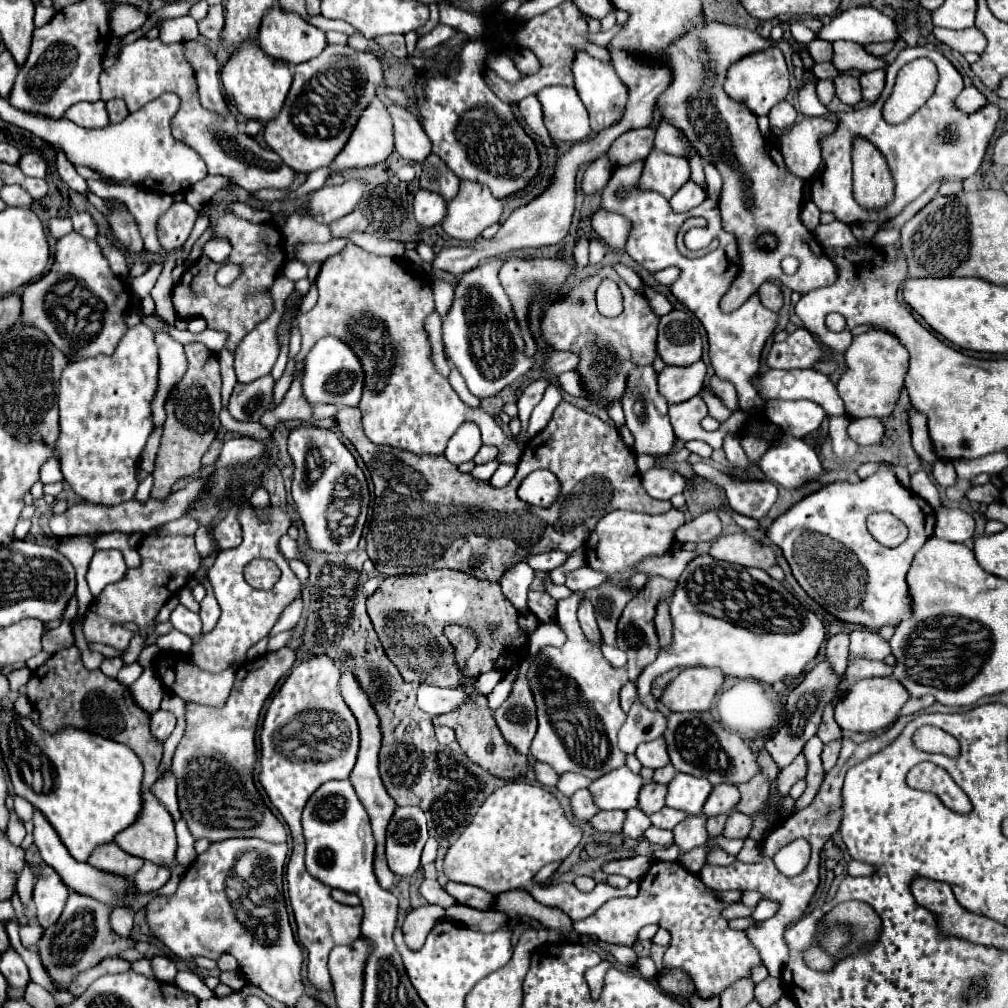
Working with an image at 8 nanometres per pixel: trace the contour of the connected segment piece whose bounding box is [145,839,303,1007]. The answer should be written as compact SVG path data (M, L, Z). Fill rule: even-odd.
M261 839L215 841L209 845L205 853L197 855L193 867L187 869L173 897L155 897L147 903L145 923L149 925L151 933L181 959L191 961L195 955L217 959L221 953L231 953L239 963L239 971L245 975L249 983L261 987L267 995L285 1003L287 1007L295 1007L295 1003L303 995L301 983L303 951L299 949L293 937L283 897L285 857L287 857L287 843L267 843ZM245 853L255 853L257 865L251 865L247 867L247 871L239 873L235 863Z

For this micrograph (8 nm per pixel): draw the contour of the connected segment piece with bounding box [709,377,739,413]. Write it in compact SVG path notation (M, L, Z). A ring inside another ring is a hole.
M713 377L711 383L709 383L709 391L711 391L715 397L719 397L719 399L723 401L723 405L725 405L731 413L739 411L737 393L735 393L735 387L733 387L729 381L723 381L723 379L719 379L719 377Z

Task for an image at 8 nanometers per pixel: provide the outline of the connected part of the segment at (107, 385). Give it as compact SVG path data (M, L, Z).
M137 323L125 333L115 355L83 359L83 361L69 363L65 367L61 377L61 389L59 389L61 435L55 449L59 451L61 457L61 471L65 481L87 503L119 505L123 501L133 499L139 485L135 479L137 461L147 443L147 437L153 431L149 403L157 389L157 371L159 371L157 345L151 329L145 323Z

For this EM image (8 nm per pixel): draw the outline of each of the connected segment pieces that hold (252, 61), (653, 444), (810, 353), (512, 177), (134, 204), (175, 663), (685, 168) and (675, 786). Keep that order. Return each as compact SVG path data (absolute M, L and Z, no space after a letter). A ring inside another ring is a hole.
M245 43L237 49L235 55L231 55L231 59L221 69L225 95L241 115L245 115L247 119L267 123L275 119L283 107L283 101L291 87L291 77L293 77L291 69L293 67L289 63L267 57L257 43Z
M637 365L627 377L627 393L623 393L625 425L635 437L635 451L647 455L665 455L673 447L673 429L667 417L667 399L657 389L657 371L653 365Z
M797 329L785 341L775 343L771 347L767 363L769 367L775 367L775 369L809 369L821 357L823 357L823 351L821 351L821 345L815 341L815 337L807 329Z
M467 41L461 49L463 69L451 77L431 77L427 97L415 101L421 125L433 143L433 153L463 181L487 185L495 199L505 199L523 191L539 173L541 159L535 141L525 133L513 115L511 105L503 103L487 87L479 65L487 63L487 49L481 41Z
M87 180L89 189L102 199L119 199L127 203L127 209L133 213L141 227L141 237L145 241L145 251L151 255L159 255L161 259L167 257L167 251L161 249L157 235L155 235L155 223L157 217L165 213L165 209L171 207L173 195L149 191L137 185L109 185L100 181Z
M159 653L159 657L155 659L155 671L164 687L175 695L179 695L183 701L195 701L199 705L209 705L209 707L221 707L227 701L235 681L235 667L229 667L217 673L217 677L225 677L225 683L207 683L207 679L211 681L213 673L205 669L203 671L197 669L197 665L191 659L185 659L185 655L181 653Z
M653 149L651 155L645 159L643 175L637 187L643 191L657 191L665 199L671 199L673 193L689 181L689 175L691 169L687 159Z
M677 773L675 779L669 783L667 791L667 805L687 815L699 815L713 785L703 777L693 777L687 773Z

